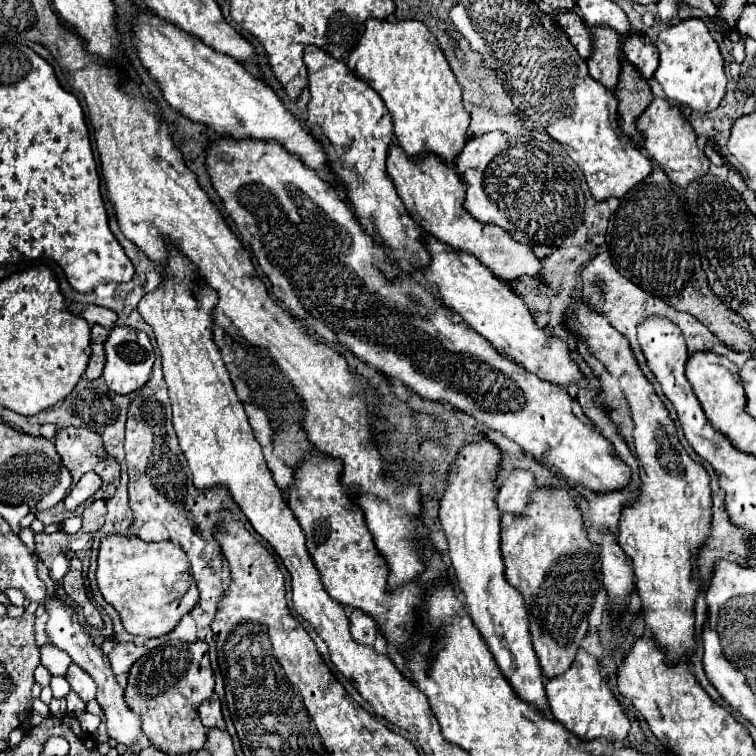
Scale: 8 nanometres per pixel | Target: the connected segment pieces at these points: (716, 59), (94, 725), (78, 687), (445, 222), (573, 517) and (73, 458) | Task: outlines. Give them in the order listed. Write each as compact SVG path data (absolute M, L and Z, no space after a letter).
M687 18L675 26L661 28L655 48L659 52L659 66L653 78L661 84L669 100L681 106L689 106L693 110L705 112L709 110L709 102L713 100L717 88L719 88L719 96L723 96L725 84L727 84L725 72L723 72L723 58L717 42L713 40L703 20Z
M86 711L81 716L79 716L78 720L83 732L87 732L87 734L91 735L95 734L101 723L101 719L98 716L95 716Z
M71 664L71 666L67 668L65 678L67 678L67 682L69 682L71 690L75 690L75 692L81 696L81 700L89 702L89 700L93 700L93 698L95 698L97 686L95 686L93 678L91 678L83 668L79 668L77 664Z
M393 144L387 156L387 172L391 180L395 182L397 194L403 200L407 212L411 218L433 238L439 238L443 244L449 244L453 250L469 252L477 260L481 260L483 266L487 266L497 278L503 282L513 282L521 276L539 276L541 274L541 262L533 254L531 246L515 242L507 232L499 226L481 224L477 222L465 208L465 184L455 174L453 166L443 164L433 154L425 156L423 160L409 160L405 152Z
M535 488L521 516L501 516L501 552L505 562L505 578L513 588L517 588L523 594L523 600L527 604L529 632L543 676L559 676L575 660L577 648L587 632L587 616L591 612L595 594L601 590L599 550L595 550L595 544L587 538L581 510L575 498L571 498L569 492L563 488Z
M69 426L69 428L61 428L57 430L55 434L55 448L63 460L63 464L69 468L71 476L73 476L73 484L79 482L79 478L85 474L85 472L95 472L103 478L103 486L99 488L97 492L97 498L103 498L103 500L109 500L115 490L117 490L117 484L119 484L119 462L109 456L103 448L103 440L91 432L89 428L75 428L75 426Z

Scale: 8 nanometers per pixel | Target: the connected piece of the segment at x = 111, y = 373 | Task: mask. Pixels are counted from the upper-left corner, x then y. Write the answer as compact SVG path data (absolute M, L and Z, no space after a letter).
M129 326L113 328L113 332L109 334L109 338L105 342L105 356L107 356L107 362L103 368L103 380L117 394L131 394L131 392L139 390L147 382L153 362L155 362L155 352L149 342L149 336L145 332L129 328Z

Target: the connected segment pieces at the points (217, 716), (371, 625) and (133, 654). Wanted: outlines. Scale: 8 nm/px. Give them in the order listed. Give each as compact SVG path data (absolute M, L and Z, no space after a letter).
M215 694L199 706L199 718L201 718L205 728L221 728L221 730L225 728L221 704L219 704L219 698Z
M353 610L353 614L349 616L351 622L351 636L355 642L365 644L365 646L373 646L375 644L375 620L367 614L363 614L361 610Z
M119 642L119 644L111 650L111 654L107 654L113 674L129 672L129 668L137 662L137 658L139 658L145 650L147 650L145 646L139 646L139 644L135 644L135 642Z

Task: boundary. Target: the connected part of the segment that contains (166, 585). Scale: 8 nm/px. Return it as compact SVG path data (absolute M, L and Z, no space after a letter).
M103 536L97 584L103 598L119 612L125 630L139 638L159 638L175 630L179 620L199 602L187 554L171 542L145 542L137 536Z

